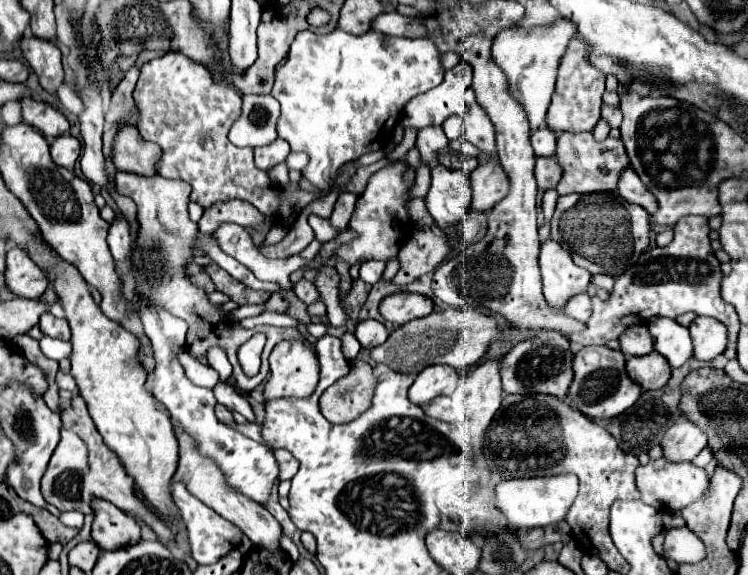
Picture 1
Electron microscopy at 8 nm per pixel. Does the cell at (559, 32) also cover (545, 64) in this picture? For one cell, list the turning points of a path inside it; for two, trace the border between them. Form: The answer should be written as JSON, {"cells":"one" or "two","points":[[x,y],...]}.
{"cells":"one","points":[[550,49]]}

